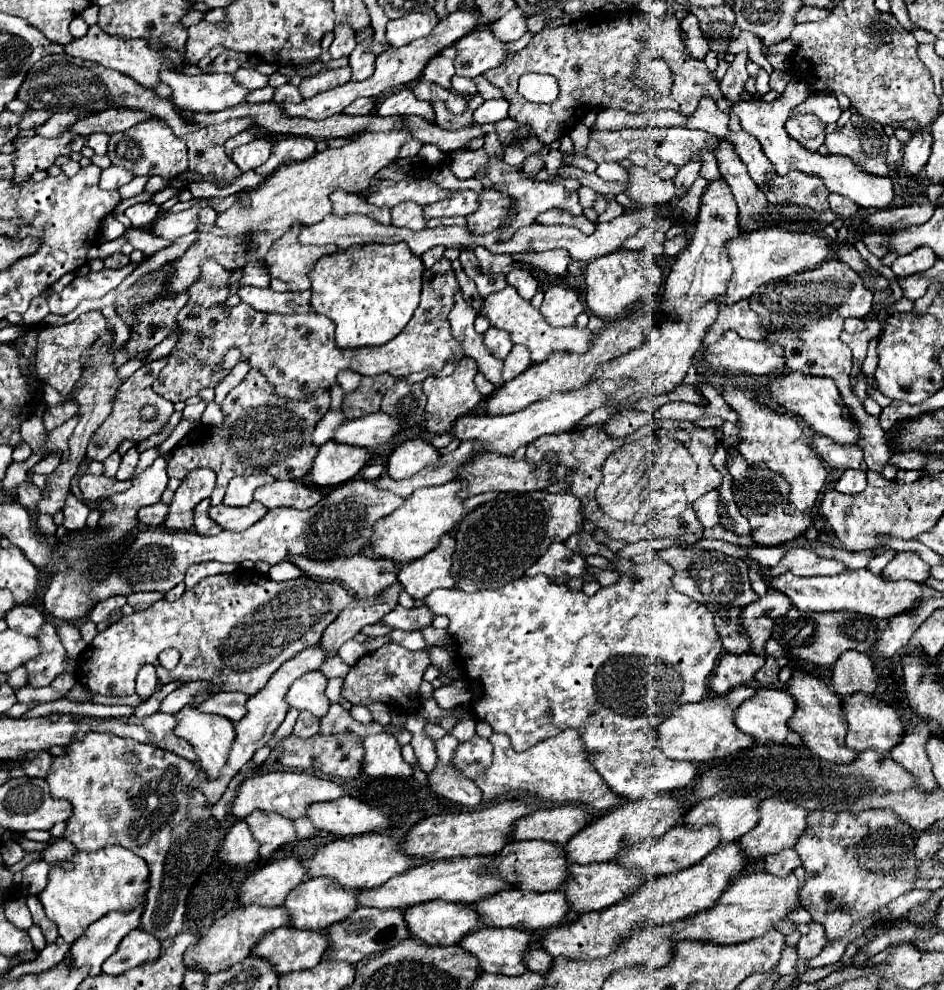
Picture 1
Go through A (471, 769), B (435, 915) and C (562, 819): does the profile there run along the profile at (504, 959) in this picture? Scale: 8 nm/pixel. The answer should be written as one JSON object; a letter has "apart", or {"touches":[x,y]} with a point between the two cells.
{"A":"apart","B":{"touches":[468,932]},"C":"apart"}

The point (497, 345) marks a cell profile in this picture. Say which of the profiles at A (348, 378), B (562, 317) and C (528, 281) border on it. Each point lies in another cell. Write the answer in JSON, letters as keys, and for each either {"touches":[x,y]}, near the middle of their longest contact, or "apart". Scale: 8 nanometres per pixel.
{"A":"apart","B":"apart","C":"apart"}

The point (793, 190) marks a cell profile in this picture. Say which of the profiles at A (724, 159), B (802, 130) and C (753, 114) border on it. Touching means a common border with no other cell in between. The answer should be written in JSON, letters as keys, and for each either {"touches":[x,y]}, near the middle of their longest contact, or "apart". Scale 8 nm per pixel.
{"A":{"touches":[765,195]},"B":"apart","C":{"touches":[807,174]}}

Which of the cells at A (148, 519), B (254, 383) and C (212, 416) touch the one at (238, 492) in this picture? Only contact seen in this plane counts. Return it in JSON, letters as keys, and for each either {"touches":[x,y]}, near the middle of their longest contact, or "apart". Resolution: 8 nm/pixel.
{"A":"apart","B":{"touches":[245,475]},"C":"apart"}

